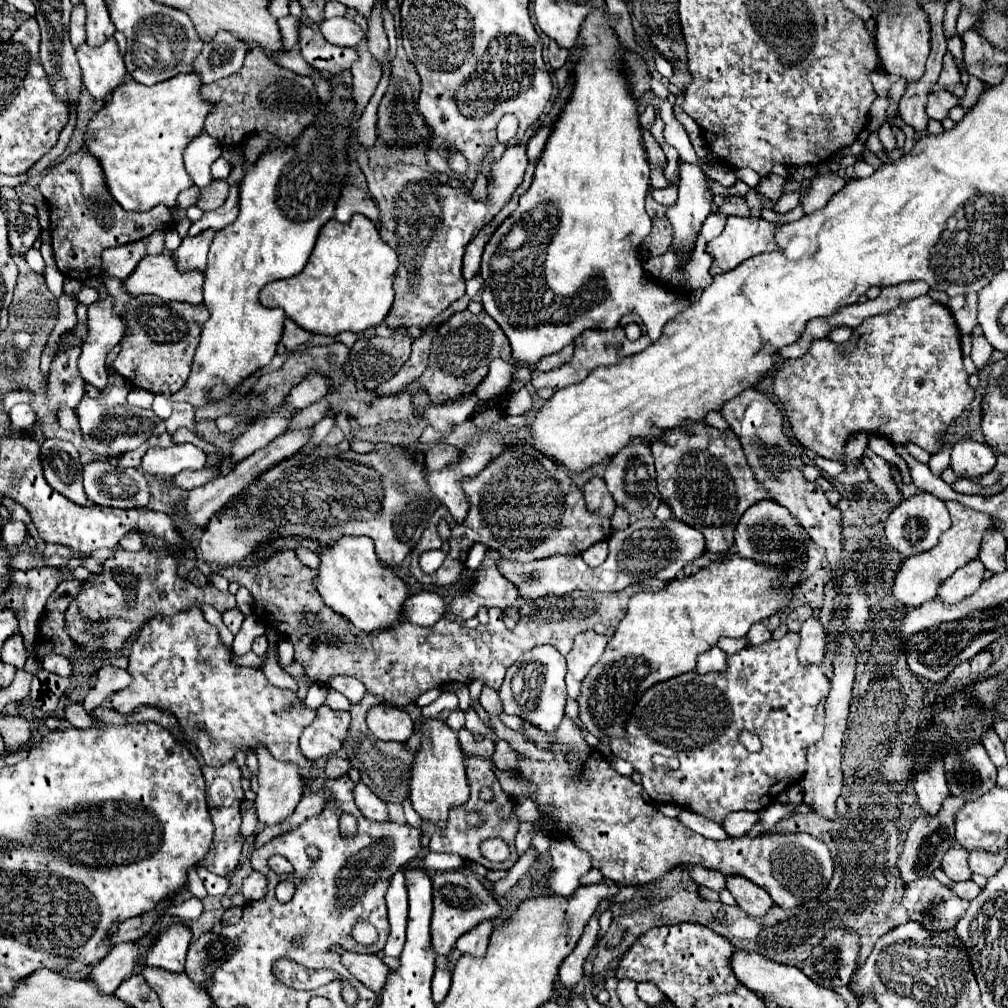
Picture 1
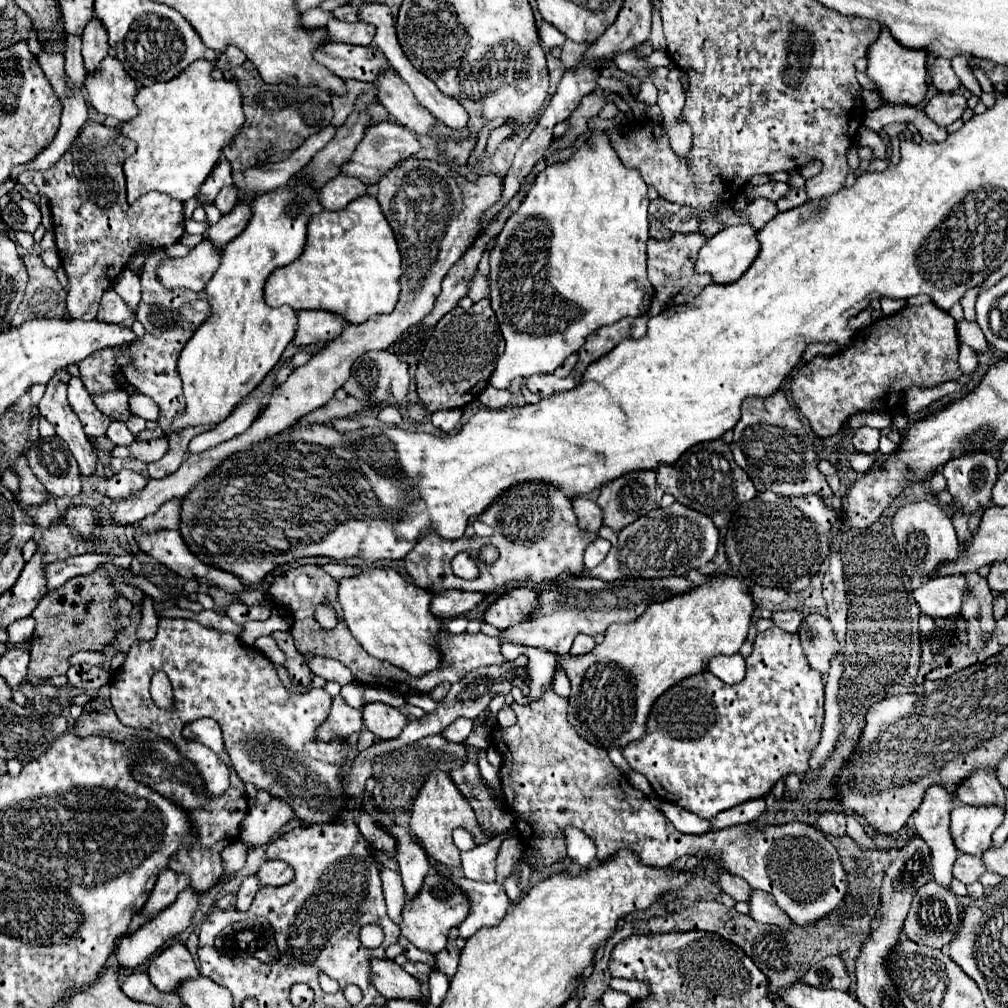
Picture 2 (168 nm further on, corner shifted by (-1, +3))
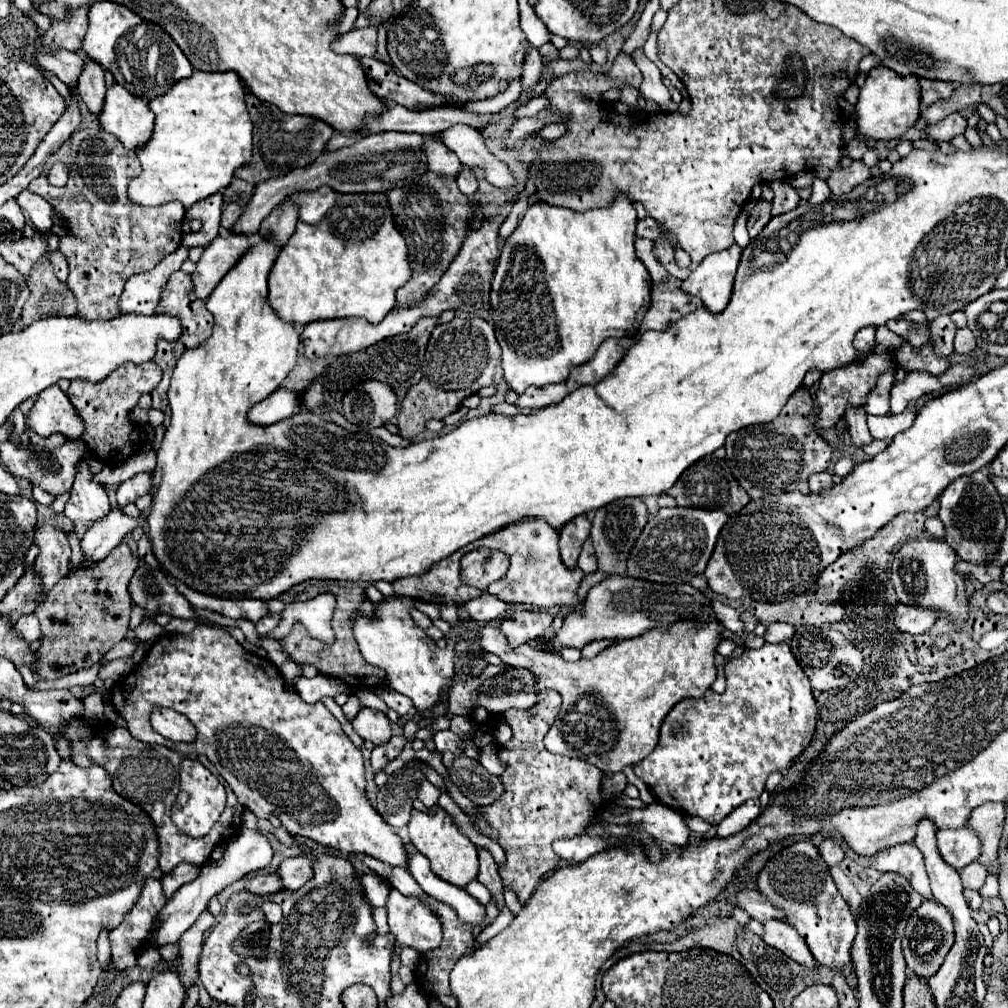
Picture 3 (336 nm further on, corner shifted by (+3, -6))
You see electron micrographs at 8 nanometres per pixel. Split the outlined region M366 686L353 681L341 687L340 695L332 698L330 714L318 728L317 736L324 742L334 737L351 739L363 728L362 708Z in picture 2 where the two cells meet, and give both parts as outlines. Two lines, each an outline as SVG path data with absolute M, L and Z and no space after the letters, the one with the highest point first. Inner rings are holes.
M353 681L353 683L341 687L340 695L352 708L362 709L364 706L365 688L364 684Z
M341 695L332 698L330 714L318 728L317 736L324 742L334 737L351 739L363 728L362 709L352 708Z

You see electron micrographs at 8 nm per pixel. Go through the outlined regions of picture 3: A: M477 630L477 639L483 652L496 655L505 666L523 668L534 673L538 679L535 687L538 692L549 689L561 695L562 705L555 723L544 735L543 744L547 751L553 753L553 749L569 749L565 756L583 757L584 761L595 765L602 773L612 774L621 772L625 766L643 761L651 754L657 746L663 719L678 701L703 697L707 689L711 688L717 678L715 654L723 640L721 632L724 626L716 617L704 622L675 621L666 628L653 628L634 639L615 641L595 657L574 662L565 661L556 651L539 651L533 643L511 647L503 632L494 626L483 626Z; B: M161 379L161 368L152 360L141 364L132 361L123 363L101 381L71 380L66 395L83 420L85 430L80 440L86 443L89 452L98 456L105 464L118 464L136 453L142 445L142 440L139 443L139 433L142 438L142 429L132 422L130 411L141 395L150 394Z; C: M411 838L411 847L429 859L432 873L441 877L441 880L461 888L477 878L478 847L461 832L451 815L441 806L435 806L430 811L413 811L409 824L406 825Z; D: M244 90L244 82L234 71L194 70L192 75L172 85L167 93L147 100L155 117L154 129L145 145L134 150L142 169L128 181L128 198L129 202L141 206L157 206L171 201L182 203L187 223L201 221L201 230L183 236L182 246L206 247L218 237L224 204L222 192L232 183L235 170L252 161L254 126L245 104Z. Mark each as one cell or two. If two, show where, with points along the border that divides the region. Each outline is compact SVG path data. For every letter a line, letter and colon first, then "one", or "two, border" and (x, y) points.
A: one
B: one
C: one
D: two, border (221, 192), (217, 191), (209, 194), (186, 210)

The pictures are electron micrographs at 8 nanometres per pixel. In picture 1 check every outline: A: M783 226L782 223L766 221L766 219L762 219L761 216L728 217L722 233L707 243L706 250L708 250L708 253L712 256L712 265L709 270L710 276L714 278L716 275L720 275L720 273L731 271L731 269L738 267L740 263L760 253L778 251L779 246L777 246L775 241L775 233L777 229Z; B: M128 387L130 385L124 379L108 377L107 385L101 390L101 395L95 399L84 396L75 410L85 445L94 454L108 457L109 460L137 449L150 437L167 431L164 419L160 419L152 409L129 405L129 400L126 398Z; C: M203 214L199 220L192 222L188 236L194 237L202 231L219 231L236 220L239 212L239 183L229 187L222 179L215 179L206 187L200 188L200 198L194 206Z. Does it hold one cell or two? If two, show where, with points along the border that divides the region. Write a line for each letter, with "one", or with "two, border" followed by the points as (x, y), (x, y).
A: one
B: one
C: two, border (229, 187), (227, 197), (220, 206), (203, 212)

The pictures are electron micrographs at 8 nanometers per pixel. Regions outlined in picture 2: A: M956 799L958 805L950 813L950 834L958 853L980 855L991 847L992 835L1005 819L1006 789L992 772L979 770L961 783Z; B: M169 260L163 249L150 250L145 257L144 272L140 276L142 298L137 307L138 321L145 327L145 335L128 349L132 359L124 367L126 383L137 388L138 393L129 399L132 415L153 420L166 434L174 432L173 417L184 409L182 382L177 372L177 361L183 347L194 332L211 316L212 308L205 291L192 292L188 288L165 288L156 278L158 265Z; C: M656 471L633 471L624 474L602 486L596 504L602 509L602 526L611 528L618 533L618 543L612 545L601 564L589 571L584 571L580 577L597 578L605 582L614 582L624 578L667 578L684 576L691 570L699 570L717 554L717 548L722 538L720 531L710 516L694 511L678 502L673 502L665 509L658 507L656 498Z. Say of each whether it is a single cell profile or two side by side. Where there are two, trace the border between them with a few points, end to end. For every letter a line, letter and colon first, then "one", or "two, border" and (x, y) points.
A: two, border (958, 802), (978, 806), (993, 804), (1003, 807)
B: two, border (138, 393), (145, 393), (155, 402), (158, 407), (157, 420)
C: two, border (656, 506), (636, 519), (617, 532)

